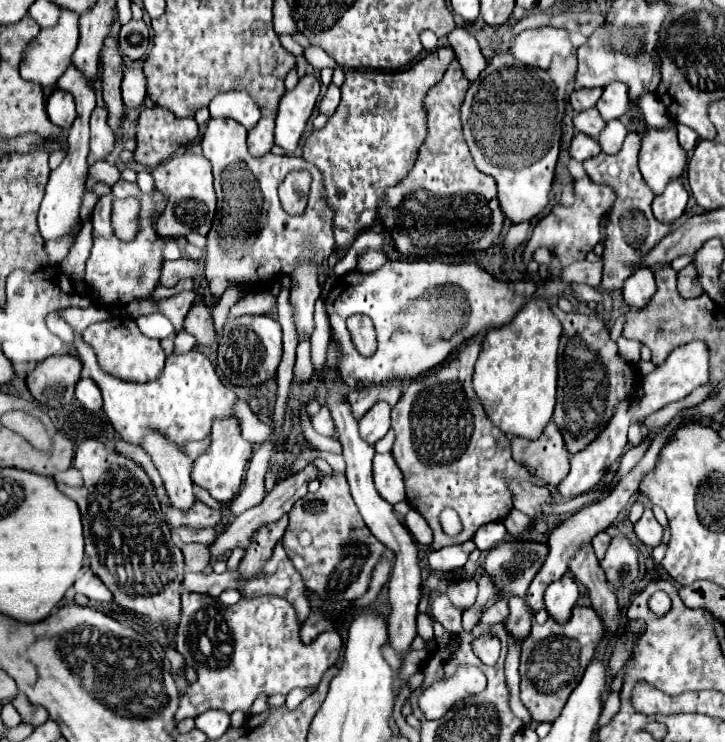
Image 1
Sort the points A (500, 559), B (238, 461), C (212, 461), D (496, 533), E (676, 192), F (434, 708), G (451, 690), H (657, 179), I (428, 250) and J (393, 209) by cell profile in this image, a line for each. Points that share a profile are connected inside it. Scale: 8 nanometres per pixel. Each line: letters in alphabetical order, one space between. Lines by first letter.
A
B C
D
E
F G
H
I J

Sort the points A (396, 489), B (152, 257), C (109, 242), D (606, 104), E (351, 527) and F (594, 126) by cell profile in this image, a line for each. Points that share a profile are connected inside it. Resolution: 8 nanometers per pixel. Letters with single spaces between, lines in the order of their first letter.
A
B C
D
E
F

